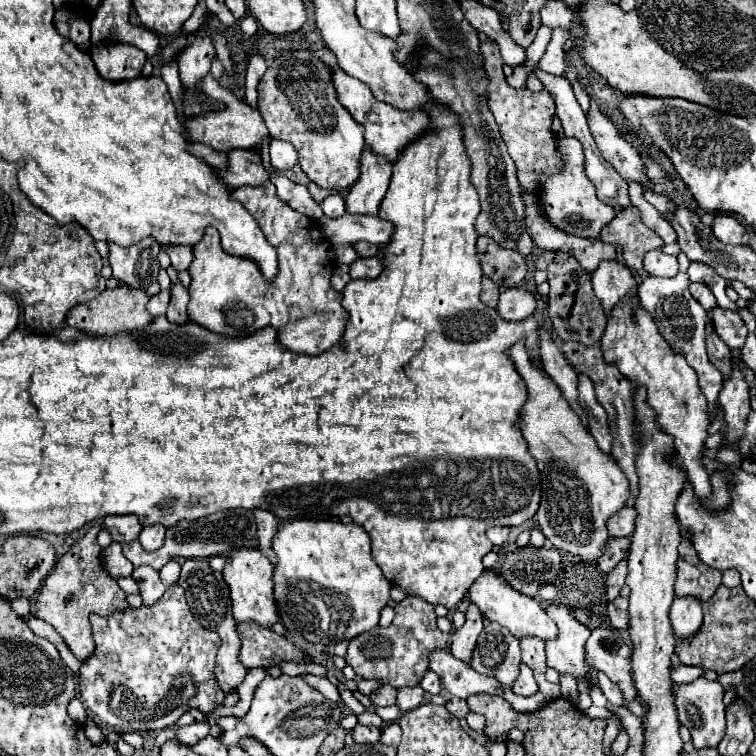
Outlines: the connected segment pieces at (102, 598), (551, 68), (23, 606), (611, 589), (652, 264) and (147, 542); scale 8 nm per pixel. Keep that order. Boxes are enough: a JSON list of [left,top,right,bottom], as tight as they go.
[[33,526,129,660],[537,30,569,76],[9,598,31,618],[607,560,627,602],[643,250,679,276],[139,524,165,552]]

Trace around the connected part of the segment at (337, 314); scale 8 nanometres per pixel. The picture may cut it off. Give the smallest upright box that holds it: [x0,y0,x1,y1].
[189,182,349,356]

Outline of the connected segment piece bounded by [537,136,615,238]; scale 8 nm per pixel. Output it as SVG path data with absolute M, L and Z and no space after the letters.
M561 136L557 142L557 154L563 162L561 170L549 176L541 176L539 182L539 192L537 192L537 202L543 212L543 216L555 226L561 228L567 234L573 236L583 236L583 238L597 238L601 228L611 222L615 216L615 210L607 204L603 204L597 194L593 182L585 176L583 170L583 146L577 138L565 138Z

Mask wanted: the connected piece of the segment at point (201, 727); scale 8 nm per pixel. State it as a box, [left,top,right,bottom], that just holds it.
[175,722,209,746]

